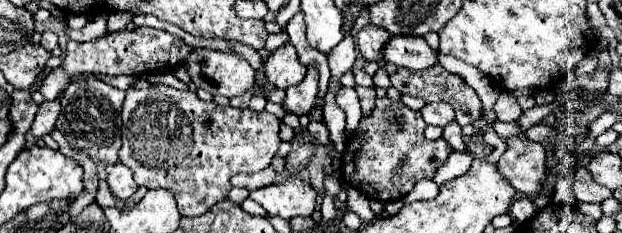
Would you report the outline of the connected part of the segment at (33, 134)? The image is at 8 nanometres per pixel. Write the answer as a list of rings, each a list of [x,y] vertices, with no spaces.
[[[45,100],[39,106],[37,118],[29,130],[29,144],[25,144],[25,148],[33,148],[37,144],[37,138],[43,138],[45,134],[49,134],[55,128],[55,120],[59,116],[59,110],[61,110],[59,100],[53,100],[53,102]]]

